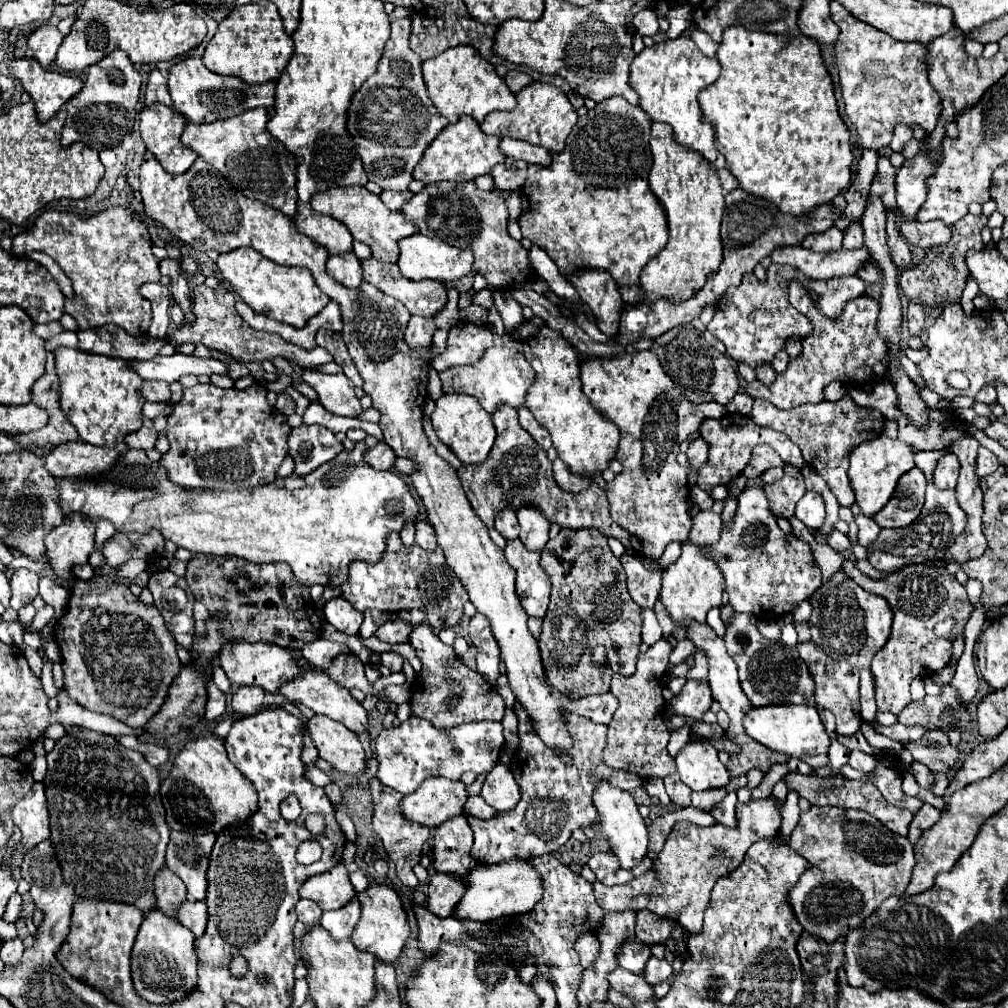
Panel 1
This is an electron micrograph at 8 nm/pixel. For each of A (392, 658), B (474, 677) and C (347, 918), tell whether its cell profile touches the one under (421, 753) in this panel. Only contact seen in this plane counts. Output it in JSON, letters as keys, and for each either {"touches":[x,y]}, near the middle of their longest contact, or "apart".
{"A":"apart","B":{"touches":[455,725]},"C":"apart"}

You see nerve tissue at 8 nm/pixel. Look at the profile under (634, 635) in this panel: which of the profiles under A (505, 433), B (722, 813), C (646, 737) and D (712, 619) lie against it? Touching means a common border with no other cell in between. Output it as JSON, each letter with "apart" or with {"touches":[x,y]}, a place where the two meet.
{"A":{"touches":[587,527]},"B":"apart","C":{"touches":[622,674]},"D":"apart"}

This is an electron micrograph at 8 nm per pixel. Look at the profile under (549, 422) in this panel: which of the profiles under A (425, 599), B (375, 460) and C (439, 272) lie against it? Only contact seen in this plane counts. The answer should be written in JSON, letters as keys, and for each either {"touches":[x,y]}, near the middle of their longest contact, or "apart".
{"A":"apart","B":"apart","C":"apart"}

